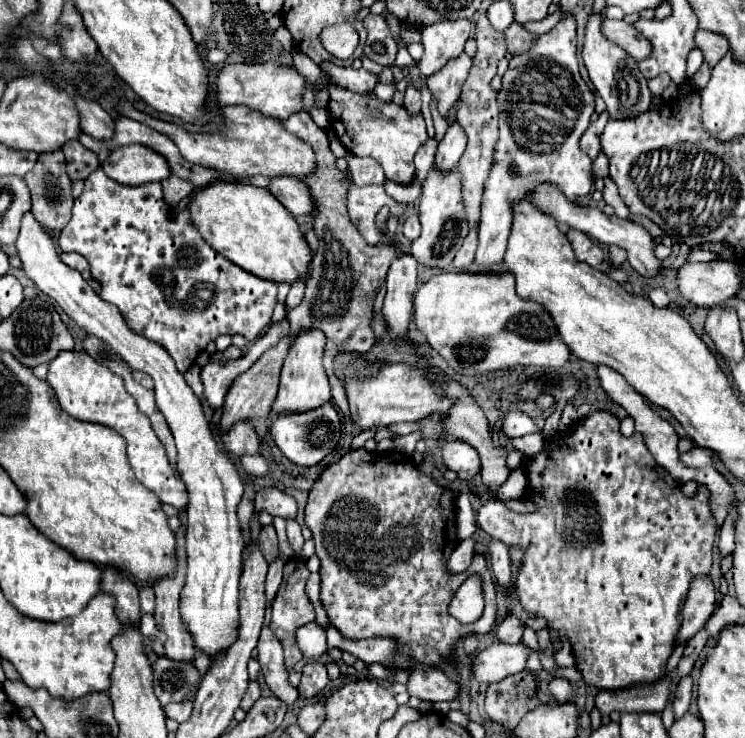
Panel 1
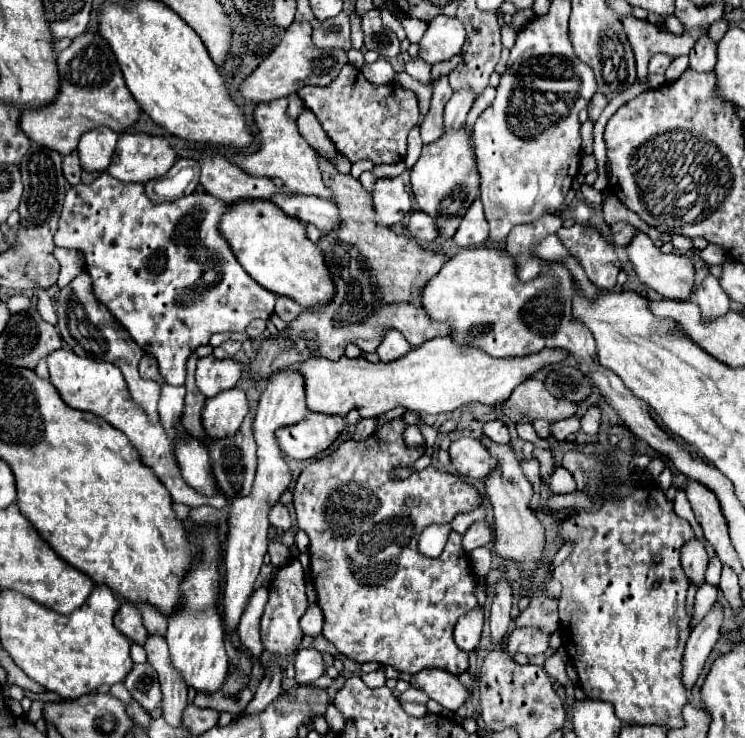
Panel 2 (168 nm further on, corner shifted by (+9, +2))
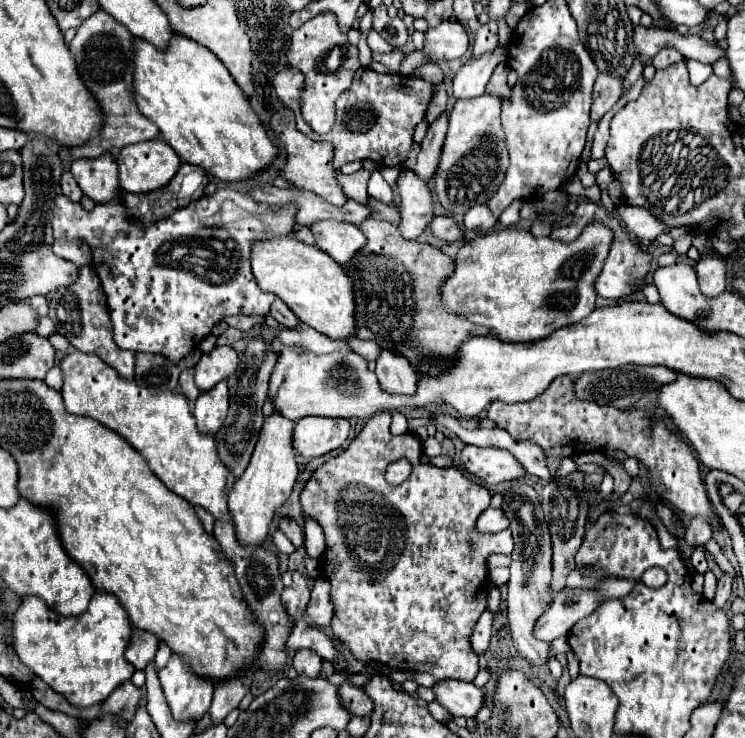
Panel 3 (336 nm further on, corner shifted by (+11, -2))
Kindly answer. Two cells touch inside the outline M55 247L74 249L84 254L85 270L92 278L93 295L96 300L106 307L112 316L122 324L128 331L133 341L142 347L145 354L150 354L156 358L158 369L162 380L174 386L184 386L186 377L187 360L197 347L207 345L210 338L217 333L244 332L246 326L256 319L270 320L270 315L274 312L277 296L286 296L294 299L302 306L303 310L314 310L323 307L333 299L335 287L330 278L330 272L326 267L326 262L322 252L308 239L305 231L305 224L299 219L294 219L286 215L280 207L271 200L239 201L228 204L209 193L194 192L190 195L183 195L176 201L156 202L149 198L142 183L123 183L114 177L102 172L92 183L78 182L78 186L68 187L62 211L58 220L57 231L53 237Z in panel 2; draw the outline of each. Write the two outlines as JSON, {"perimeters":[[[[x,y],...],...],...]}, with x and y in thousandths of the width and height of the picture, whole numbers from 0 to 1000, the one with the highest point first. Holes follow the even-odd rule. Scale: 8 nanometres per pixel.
{"perimeters":[[[[137,233],[123,248],[105,247],[105,252],[91,253],[90,262],[87,262],[77,313],[71,321],[74,335],[99,337],[113,344],[114,366],[123,377],[125,400],[129,407],[148,421],[150,428],[158,434],[158,438],[164,439],[164,443],[172,449],[179,462],[187,470],[191,470],[195,480],[201,480],[209,485],[217,515],[223,515],[224,519],[234,523],[247,523],[251,488],[264,470],[278,467],[282,458],[291,451],[328,450],[330,442],[340,434],[362,434],[362,427],[369,419],[372,400],[338,379],[338,375],[325,364],[322,356],[311,344],[311,339],[303,325],[298,322],[298,317],[294,316],[294,299],[306,280],[306,275],[270,259],[246,264],[236,272],[213,275],[205,268],[200,268],[193,249],[165,248],[141,233]]],[[[366,272],[307,276],[294,299],[294,316],[338,379],[372,401],[395,405],[407,420],[434,416],[447,405],[450,389],[426,329],[413,324],[407,301],[384,291]]]]}

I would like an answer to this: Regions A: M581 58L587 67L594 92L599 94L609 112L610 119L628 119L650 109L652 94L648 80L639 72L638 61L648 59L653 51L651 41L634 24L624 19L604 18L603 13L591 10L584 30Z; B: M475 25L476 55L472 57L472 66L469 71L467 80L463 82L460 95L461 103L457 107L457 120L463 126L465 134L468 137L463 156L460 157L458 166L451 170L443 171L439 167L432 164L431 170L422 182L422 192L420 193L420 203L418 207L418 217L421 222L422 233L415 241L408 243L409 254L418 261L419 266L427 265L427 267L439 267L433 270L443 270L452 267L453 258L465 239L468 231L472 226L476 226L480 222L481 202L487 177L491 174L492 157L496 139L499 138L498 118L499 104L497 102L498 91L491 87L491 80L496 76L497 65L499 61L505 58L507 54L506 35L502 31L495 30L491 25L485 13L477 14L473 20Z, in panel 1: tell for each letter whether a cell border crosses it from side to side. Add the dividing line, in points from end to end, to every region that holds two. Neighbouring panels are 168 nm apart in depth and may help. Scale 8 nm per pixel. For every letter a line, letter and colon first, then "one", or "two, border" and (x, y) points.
A: two, border (604, 18), (601, 21), (601, 29), (605, 37), (622, 47), (637, 62)
B: two, border (458, 166), (462, 181), (461, 196), (466, 210), (467, 223), (470, 227)

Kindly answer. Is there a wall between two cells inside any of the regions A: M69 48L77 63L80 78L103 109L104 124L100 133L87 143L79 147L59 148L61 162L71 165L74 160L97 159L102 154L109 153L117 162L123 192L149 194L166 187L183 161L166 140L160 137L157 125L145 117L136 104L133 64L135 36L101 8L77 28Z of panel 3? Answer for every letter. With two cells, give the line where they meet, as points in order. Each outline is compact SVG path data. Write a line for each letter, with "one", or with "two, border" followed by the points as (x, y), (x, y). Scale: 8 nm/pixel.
A: two, border (159, 137), (126, 145), (118, 153), (116, 160)

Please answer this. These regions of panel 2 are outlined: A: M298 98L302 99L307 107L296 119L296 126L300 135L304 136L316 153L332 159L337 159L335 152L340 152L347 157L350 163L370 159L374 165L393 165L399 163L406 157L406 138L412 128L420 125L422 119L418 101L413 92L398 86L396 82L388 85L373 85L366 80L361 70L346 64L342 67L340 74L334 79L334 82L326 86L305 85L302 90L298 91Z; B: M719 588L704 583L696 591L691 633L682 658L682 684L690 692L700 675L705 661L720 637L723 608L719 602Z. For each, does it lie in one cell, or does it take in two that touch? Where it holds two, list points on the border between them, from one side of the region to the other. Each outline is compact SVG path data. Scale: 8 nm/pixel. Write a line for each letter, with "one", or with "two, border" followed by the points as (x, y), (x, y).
A: two, border (307, 108), (313, 113), (337, 150)
B: two, border (718, 602), (693, 627), (692, 631)

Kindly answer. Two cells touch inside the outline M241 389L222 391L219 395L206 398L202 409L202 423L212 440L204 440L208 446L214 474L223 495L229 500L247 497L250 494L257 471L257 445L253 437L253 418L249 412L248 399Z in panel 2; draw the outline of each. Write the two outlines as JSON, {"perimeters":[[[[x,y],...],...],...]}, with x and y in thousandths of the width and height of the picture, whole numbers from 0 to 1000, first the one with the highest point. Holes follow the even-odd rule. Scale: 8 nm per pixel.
{"perimeters":[[[[314,523],[313,527],[277,539],[271,554],[271,573],[282,593],[317,591],[330,561],[336,560],[330,538],[328,530]]],[[[337,560],[330,561],[317,591],[272,598],[279,604],[283,627],[287,629],[289,648],[294,653],[299,671],[307,678],[332,673],[341,656],[345,638],[345,603],[340,592],[340,566]]]]}

